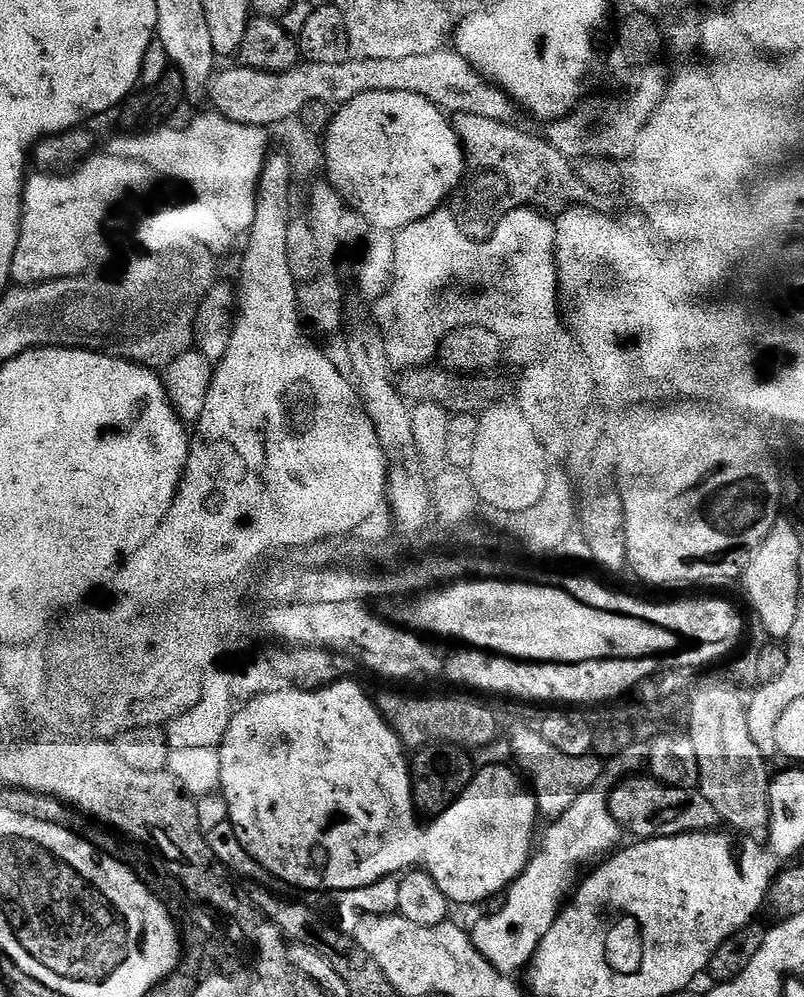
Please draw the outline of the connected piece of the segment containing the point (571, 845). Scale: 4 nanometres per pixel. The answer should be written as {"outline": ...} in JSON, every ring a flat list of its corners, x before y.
{"outline":[[600,786,577,794,573,804,548,826,528,857,528,865,520,871,520,877,503,893,504,905,493,916,492,913,485,915,484,920,469,931,474,948,501,973,515,973,519,964,524,966,531,961,540,939,548,933,566,897,573,891,574,882,581,879,580,864,599,861,621,843,621,833,608,810,608,792]]}

